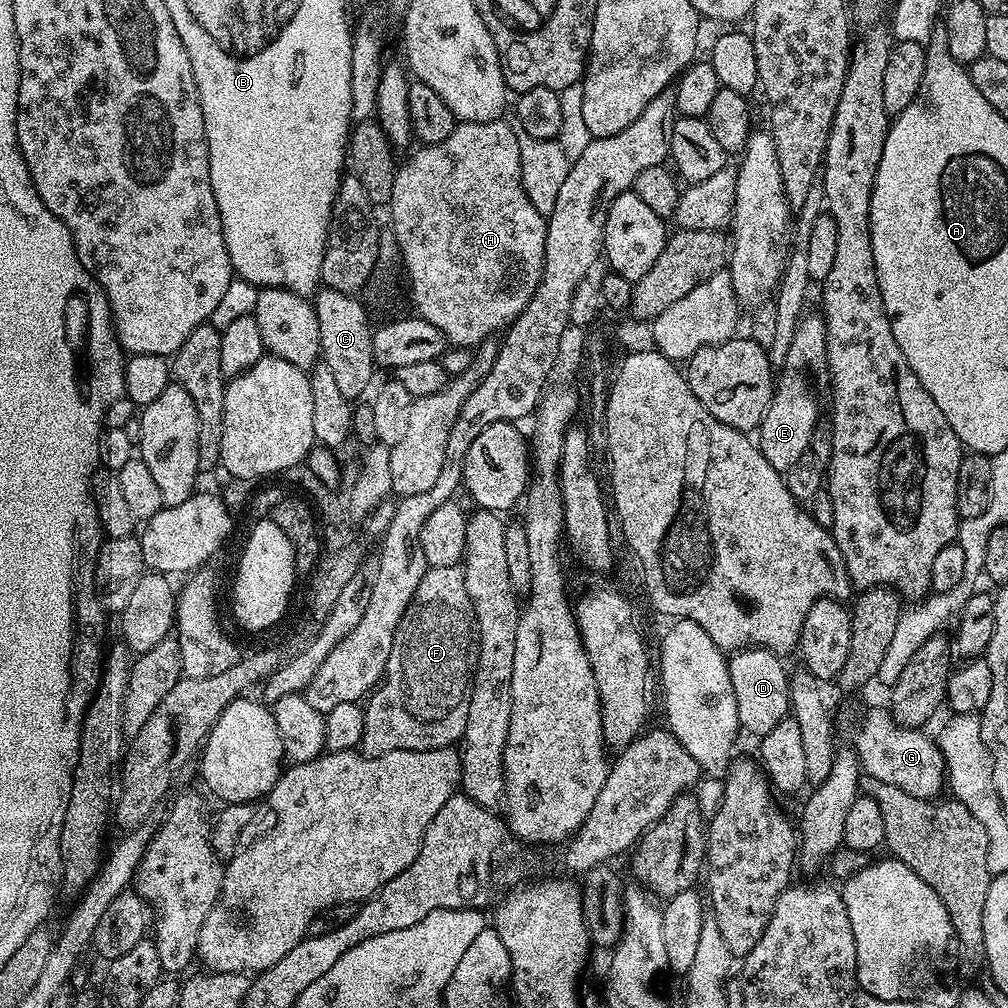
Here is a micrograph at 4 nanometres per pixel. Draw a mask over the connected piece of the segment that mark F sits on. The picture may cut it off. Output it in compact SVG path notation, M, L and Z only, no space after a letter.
M463 567L429 568L422 582L418 582L418 590L414 590L414 598L410 598L410 606L406 606L398 630L394 630L384 678L363 705L364 725L359 751L366 756L381 756L387 752L429 752L435 748L453 747L463 740L477 662L476 615L470 594L466 592Z

